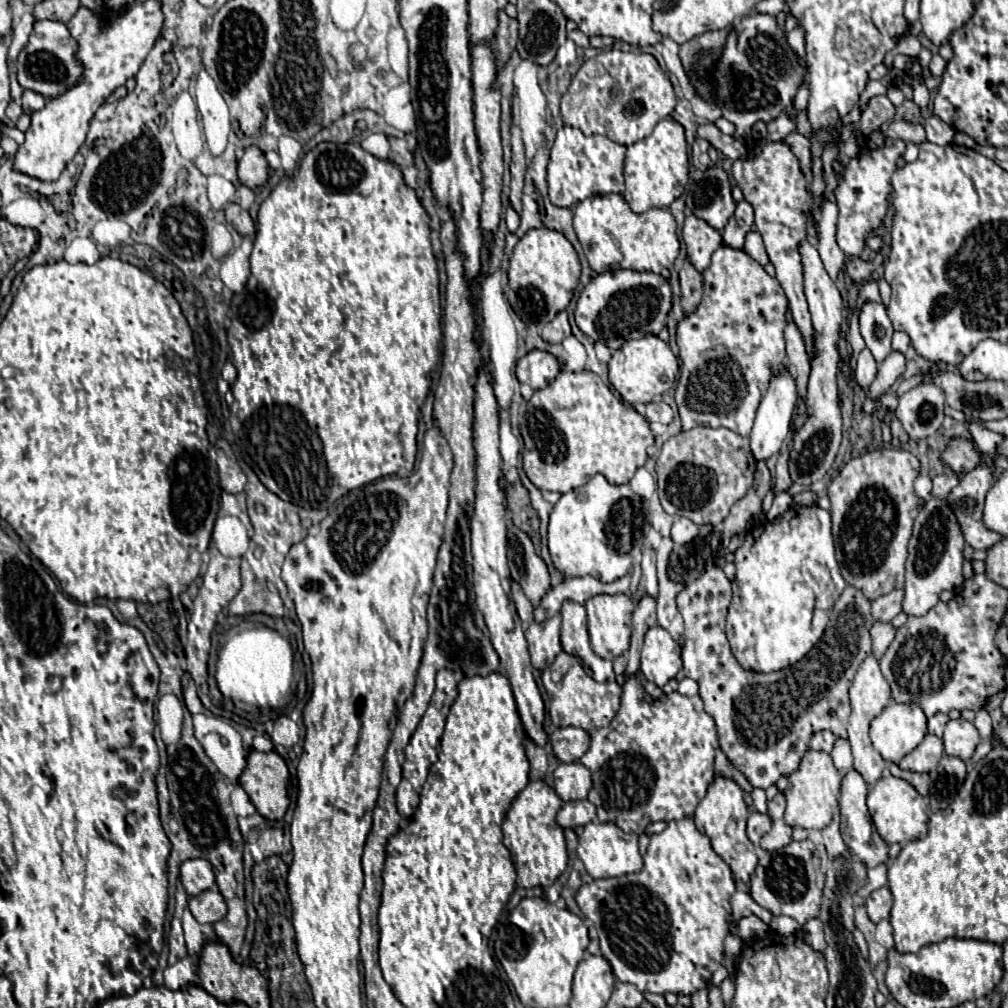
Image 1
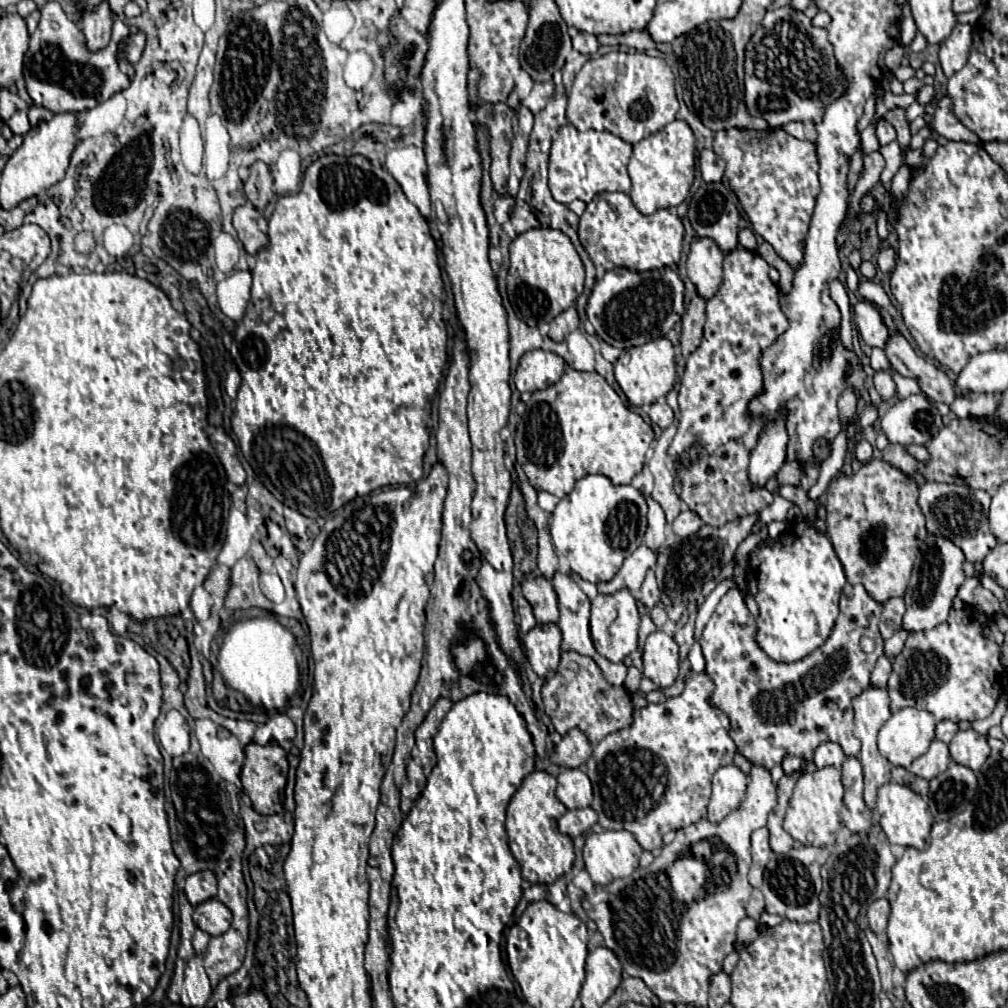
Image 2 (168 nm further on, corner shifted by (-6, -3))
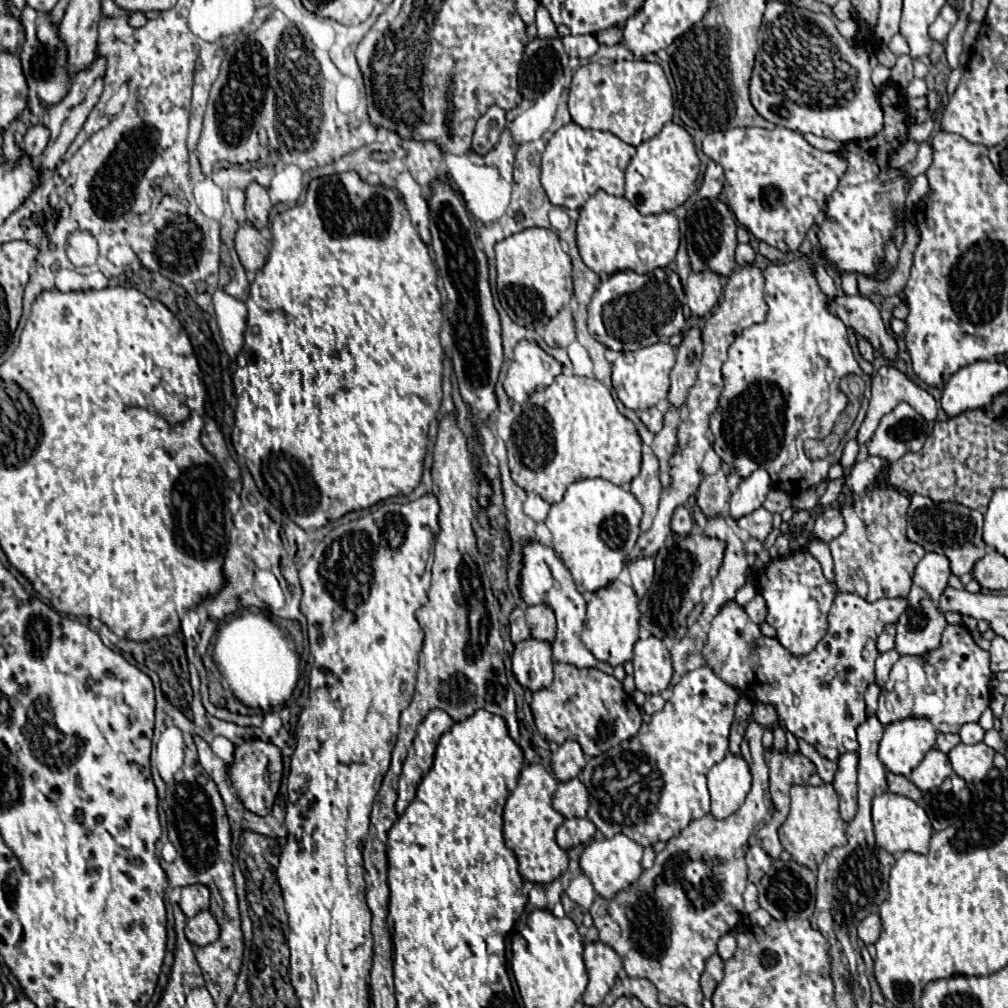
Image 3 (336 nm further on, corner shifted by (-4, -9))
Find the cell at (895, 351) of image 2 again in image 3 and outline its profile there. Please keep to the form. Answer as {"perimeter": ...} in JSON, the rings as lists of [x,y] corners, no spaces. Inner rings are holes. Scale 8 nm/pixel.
{"perimeter":[[[862,295],[838,297],[836,301],[830,301],[830,311],[836,313],[846,325],[850,325],[858,335],[864,335],[886,361],[892,363],[898,357],[898,343],[886,331],[880,311],[870,299]]]}

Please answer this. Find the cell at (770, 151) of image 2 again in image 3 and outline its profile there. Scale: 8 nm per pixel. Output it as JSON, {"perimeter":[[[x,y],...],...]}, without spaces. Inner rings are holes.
{"perimeter":[[[744,127],[710,133],[702,141],[702,151],[724,167],[723,195],[728,207],[734,211],[736,219],[758,241],[764,241],[784,253],[798,251],[798,247],[806,239],[808,229],[814,225],[816,215],[824,213],[826,199],[834,193],[840,177],[846,173],[848,167],[848,161],[842,153],[818,151],[800,133],[784,127],[776,127],[772,131],[760,127]]]}

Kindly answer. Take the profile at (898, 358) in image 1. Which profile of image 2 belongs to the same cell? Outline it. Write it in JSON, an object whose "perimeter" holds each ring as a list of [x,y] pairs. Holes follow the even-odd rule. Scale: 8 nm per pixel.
{"perimeter":[[[866,403],[866,407],[860,413],[860,425],[862,427],[870,427],[870,425],[874,425],[876,419],[878,419],[878,409],[870,407],[870,403]]]}

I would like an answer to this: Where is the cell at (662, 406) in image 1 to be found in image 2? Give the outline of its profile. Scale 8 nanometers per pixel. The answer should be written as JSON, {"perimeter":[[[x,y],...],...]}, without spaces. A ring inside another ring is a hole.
{"perimeter":[[[652,403],[648,407],[648,417],[652,423],[656,423],[660,429],[666,429],[672,425],[674,421],[674,413],[672,409],[668,407],[668,403]]]}

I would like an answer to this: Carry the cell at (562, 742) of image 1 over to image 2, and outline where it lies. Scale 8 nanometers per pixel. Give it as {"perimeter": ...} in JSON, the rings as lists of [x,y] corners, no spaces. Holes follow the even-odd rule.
{"perimeter":[[[572,729],[568,735],[562,737],[562,741],[556,745],[554,753],[550,755],[550,761],[558,767],[582,767],[592,755],[590,741],[580,729]]]}

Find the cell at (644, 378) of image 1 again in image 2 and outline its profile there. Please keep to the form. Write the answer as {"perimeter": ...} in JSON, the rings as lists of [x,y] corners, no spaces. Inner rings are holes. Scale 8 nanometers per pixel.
{"perimeter":[[[660,337],[640,347],[630,347],[626,353],[628,353],[626,363],[624,363],[624,357],[620,357],[614,363],[614,375],[628,403],[642,407],[642,405],[652,405],[660,397],[668,395],[668,391],[674,387],[674,381],[676,381],[676,353],[672,343],[666,337]]]}

